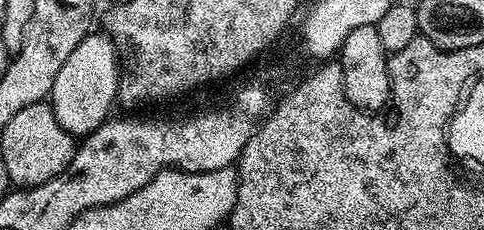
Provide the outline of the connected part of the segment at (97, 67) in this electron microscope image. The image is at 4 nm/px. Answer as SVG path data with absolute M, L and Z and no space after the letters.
M89 32L88 36L74 47L74 52L62 63L62 71L54 79L50 104L58 123L71 133L73 138L83 139L99 125L109 120L112 104L117 104L122 76L122 57L116 42L107 32Z

